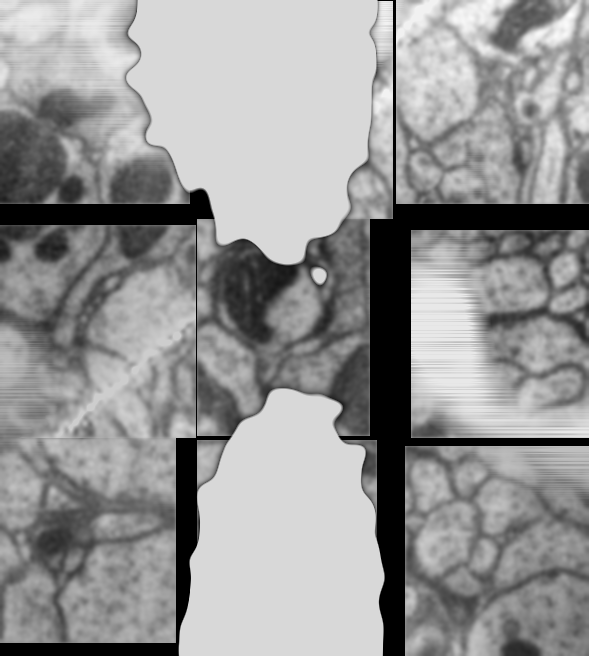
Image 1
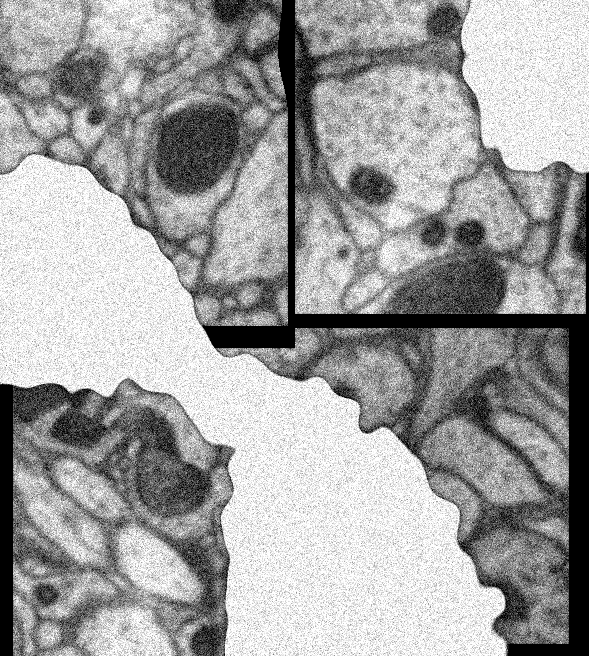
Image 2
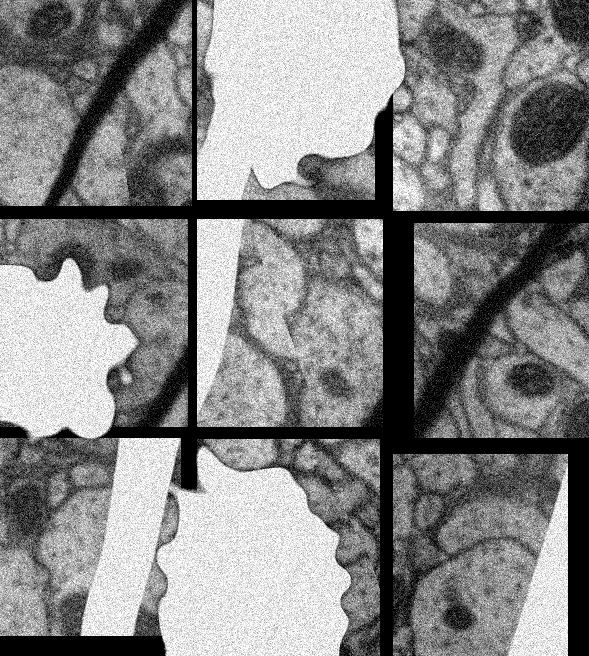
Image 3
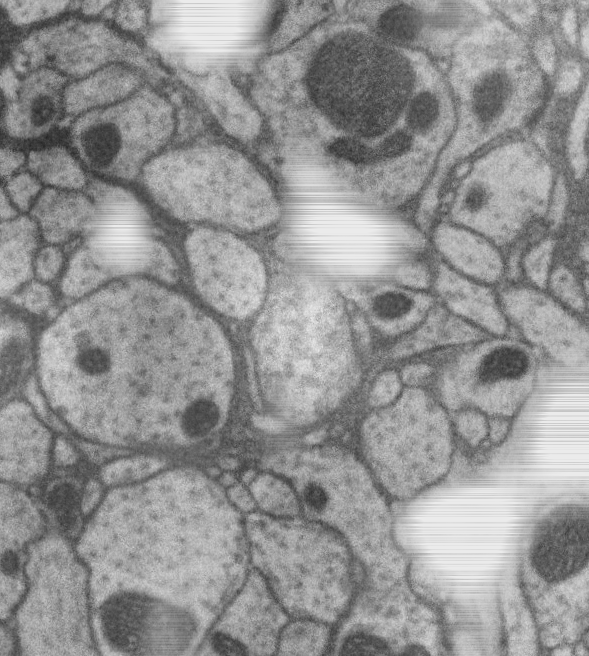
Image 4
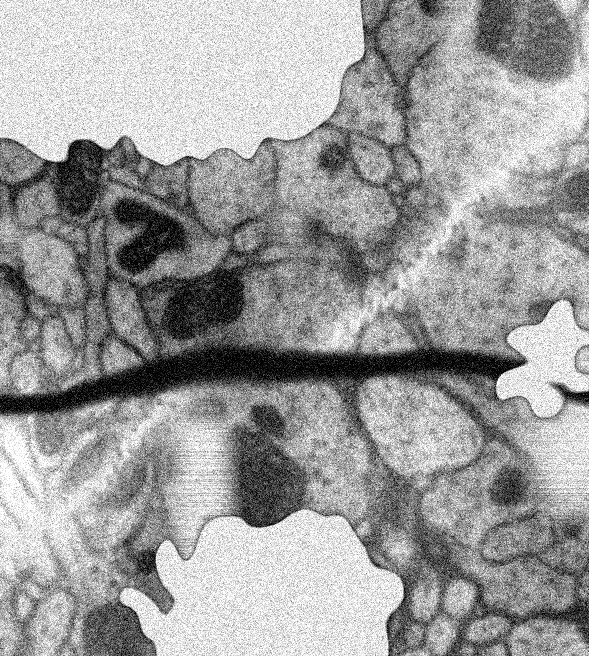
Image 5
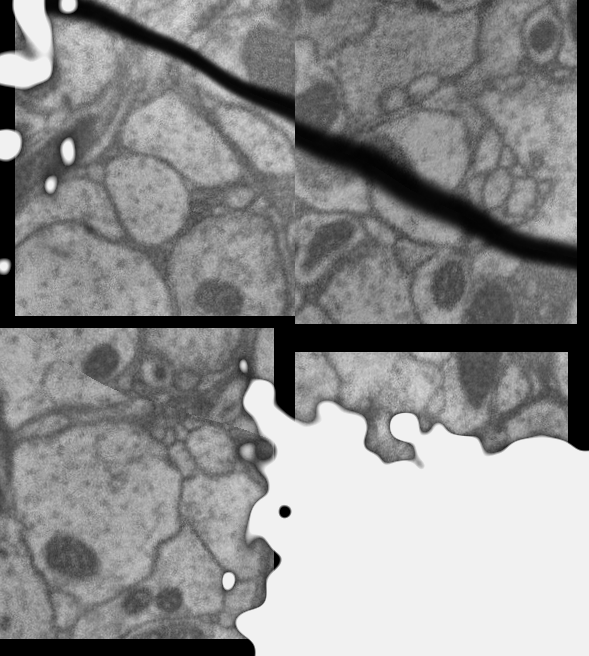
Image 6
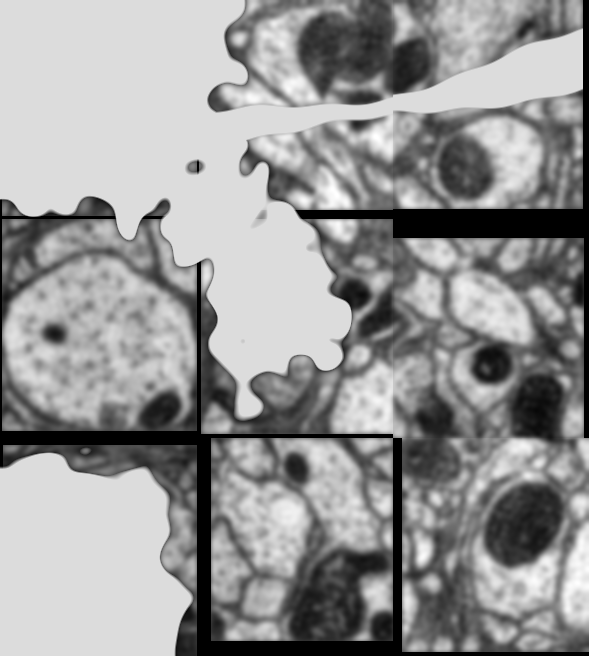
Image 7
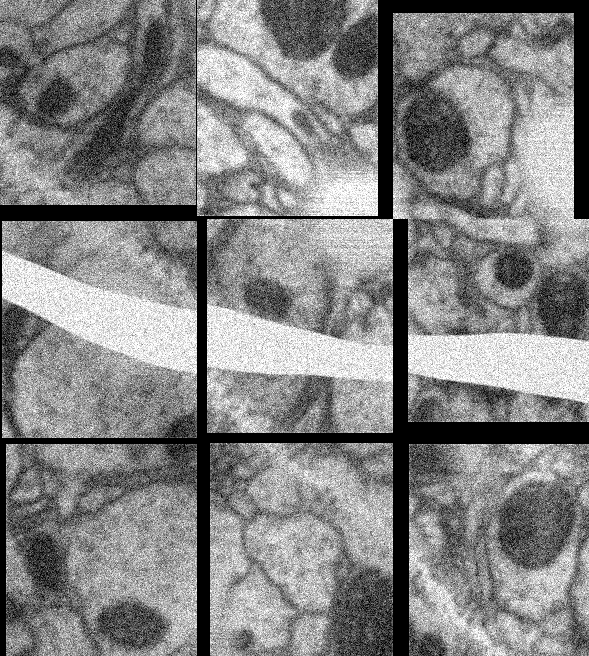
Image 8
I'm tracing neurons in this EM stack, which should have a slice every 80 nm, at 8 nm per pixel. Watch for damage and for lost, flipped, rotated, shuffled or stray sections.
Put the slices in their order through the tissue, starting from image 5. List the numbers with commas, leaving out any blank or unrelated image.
5, 1, 4, 3, 7, 8, 6, 2

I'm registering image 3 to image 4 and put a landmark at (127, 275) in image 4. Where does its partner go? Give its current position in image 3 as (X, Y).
(501, 534)

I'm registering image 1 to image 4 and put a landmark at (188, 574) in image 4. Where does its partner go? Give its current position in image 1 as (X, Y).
(163, 638)

